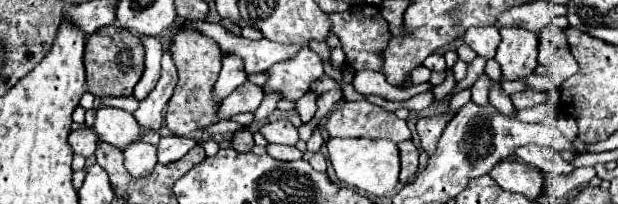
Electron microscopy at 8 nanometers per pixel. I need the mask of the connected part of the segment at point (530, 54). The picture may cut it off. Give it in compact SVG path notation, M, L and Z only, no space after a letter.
M501 27L501 45L495 59L503 69L503 79L521 79L537 67L539 35L523 27Z

